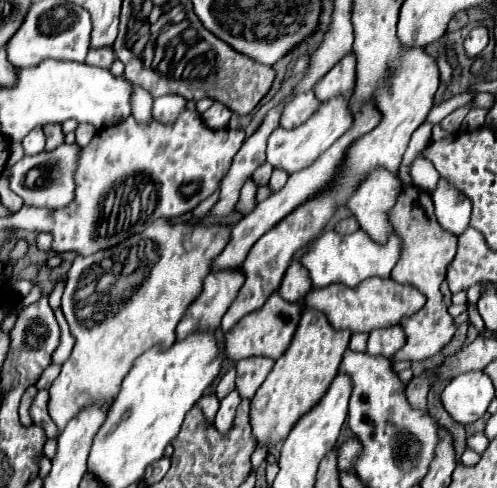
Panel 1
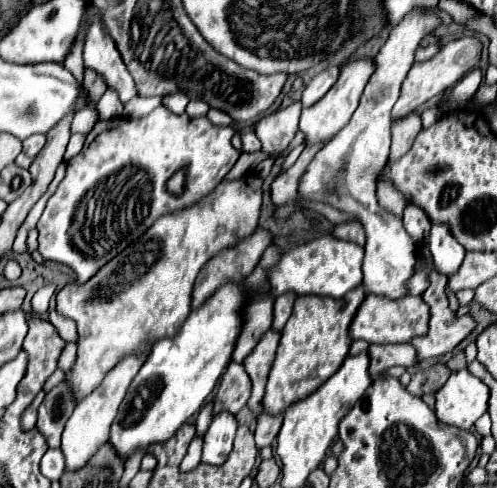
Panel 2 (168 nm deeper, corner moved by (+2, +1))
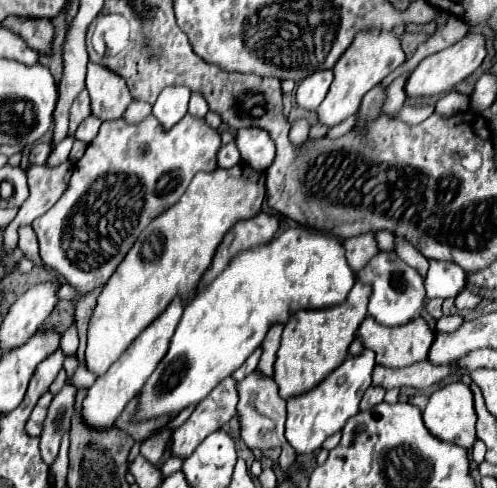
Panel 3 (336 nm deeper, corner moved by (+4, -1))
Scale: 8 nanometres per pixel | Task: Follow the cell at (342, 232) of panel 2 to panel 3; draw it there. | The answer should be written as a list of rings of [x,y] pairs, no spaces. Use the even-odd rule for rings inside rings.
[[[364,233],[364,235],[358,235],[358,237],[346,239],[344,241],[344,249],[346,249],[348,265],[352,267],[354,273],[358,273],[378,253],[376,239],[370,233]]]

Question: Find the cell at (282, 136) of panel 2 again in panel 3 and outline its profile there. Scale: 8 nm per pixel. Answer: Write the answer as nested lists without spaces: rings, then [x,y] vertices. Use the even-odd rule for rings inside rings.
[[[238,129],[236,133],[236,147],[240,151],[240,159],[254,167],[256,171],[264,171],[276,155],[274,141],[262,129]]]

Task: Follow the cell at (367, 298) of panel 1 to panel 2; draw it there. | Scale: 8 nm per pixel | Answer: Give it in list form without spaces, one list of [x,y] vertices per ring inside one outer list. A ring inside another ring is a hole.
[[[368,297],[358,307],[354,321],[350,323],[350,337],[364,339],[368,343],[408,343],[414,333],[424,335],[428,331],[428,305],[422,297],[402,297],[402,301],[386,301],[386,297]]]

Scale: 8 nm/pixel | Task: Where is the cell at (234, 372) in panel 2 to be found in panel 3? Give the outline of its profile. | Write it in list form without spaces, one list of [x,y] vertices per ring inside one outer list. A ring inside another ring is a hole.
[[[232,377],[222,379],[204,403],[198,403],[196,411],[188,417],[188,421],[174,429],[170,455],[188,459],[192,451],[214,431],[218,431],[224,423],[228,423],[236,415],[236,381]]]

